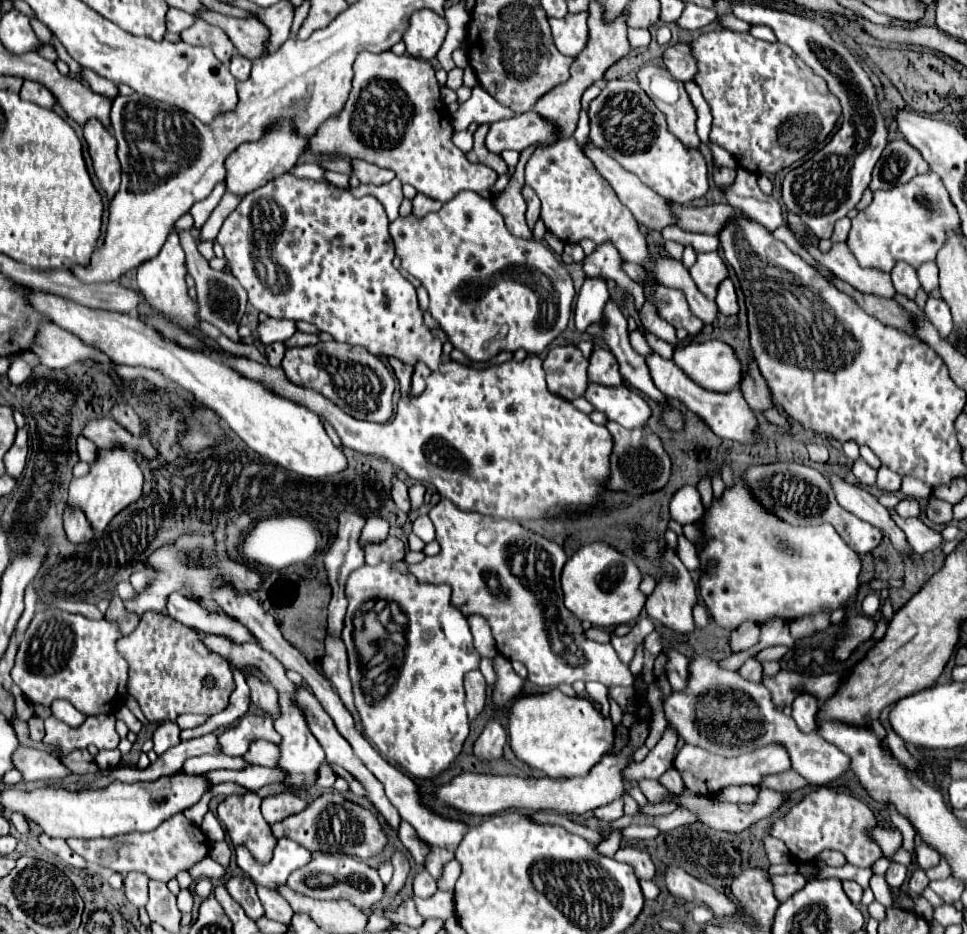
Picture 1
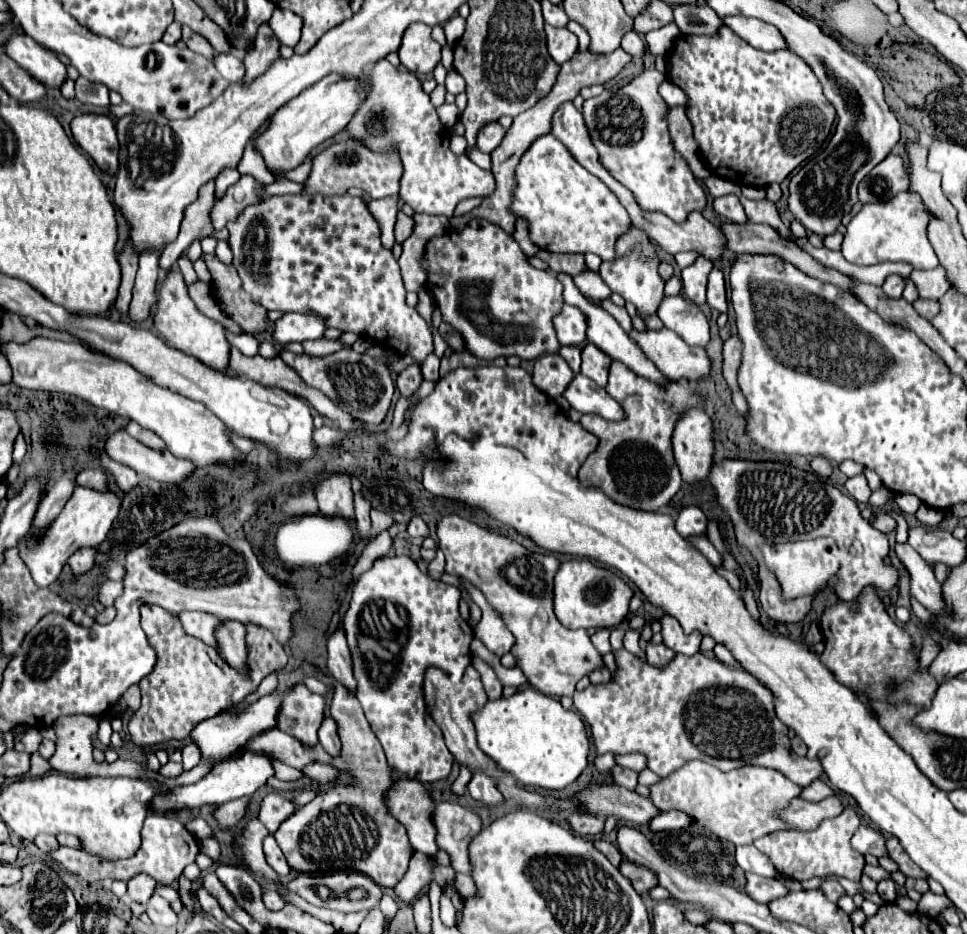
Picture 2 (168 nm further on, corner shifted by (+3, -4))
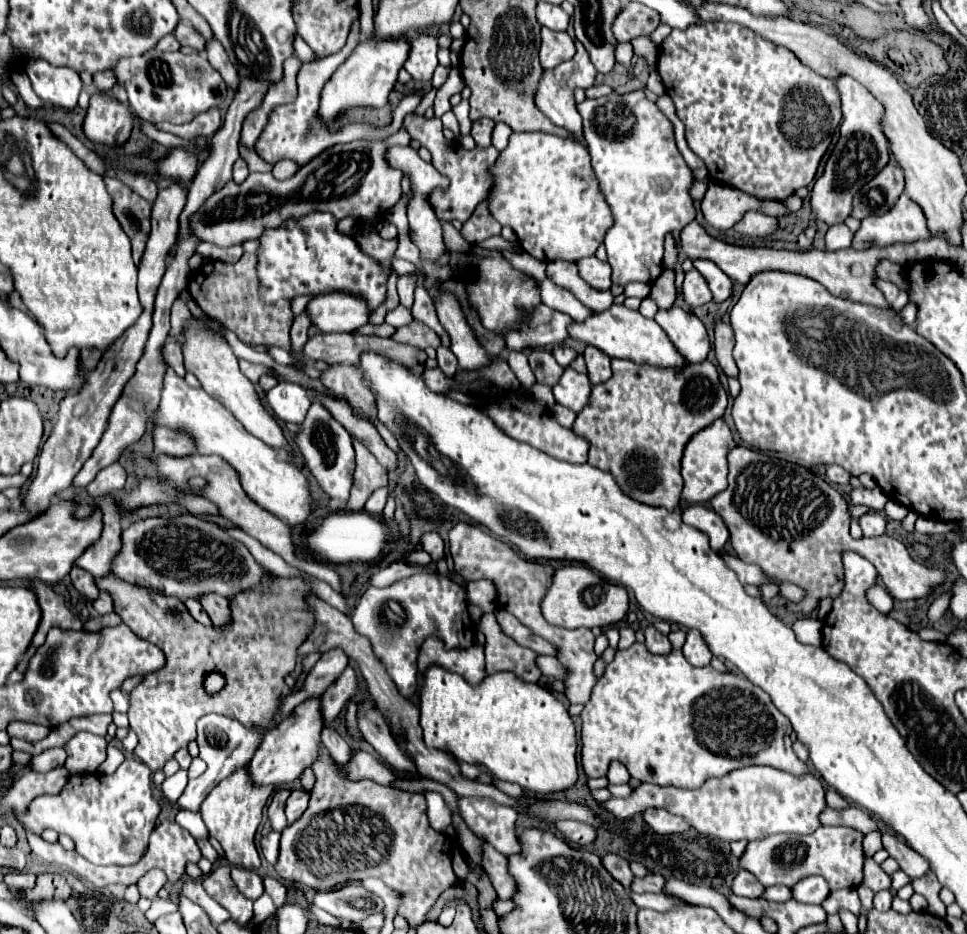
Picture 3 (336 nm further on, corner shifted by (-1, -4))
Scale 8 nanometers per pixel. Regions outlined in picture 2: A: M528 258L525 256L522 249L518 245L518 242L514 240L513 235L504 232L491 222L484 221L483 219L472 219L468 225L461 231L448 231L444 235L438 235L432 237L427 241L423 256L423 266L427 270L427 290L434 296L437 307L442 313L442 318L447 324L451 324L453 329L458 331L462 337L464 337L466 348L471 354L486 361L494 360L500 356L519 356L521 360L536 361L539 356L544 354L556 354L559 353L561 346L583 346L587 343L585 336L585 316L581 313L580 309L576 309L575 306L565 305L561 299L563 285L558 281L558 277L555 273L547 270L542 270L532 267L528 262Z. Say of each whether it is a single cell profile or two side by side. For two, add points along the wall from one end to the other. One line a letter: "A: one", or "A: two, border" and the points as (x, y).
A: two, border (565, 305), (551, 318), (552, 328), (561, 345)

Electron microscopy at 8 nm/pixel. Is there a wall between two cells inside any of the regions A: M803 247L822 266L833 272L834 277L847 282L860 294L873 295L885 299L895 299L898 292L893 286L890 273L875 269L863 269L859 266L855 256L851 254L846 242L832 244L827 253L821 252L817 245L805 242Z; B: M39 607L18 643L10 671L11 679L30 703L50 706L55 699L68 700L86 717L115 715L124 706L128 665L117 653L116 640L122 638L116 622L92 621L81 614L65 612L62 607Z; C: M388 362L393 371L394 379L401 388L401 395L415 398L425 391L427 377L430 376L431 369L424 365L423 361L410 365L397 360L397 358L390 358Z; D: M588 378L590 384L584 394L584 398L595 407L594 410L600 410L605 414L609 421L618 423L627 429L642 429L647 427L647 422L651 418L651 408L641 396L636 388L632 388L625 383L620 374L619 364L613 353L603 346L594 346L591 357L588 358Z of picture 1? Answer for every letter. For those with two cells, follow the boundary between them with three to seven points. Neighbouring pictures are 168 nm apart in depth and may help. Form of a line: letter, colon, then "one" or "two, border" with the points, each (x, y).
A: one
B: one
C: two, border (414, 365), (410, 375), (407, 395)
D: two, border (624, 382), (613, 387), (599, 383), (590, 383)

